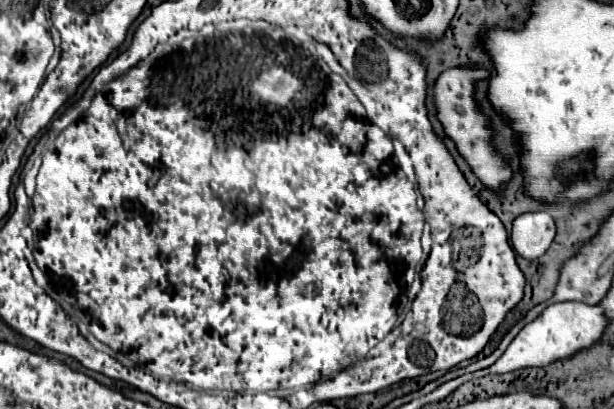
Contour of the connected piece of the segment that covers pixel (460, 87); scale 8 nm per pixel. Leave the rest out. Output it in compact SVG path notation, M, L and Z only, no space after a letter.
M451 69L445 71L437 83L435 83L435 103L439 111L439 121L445 127L445 133L455 141L459 153L469 161L473 167L473 173L489 187L489 189L499 189L499 185L507 179L511 179L511 169L493 155L493 149L489 145L489 135L491 131L487 129L487 117L475 111L475 101L473 101L473 81L487 77L489 73L483 69L469 71L469 69Z

